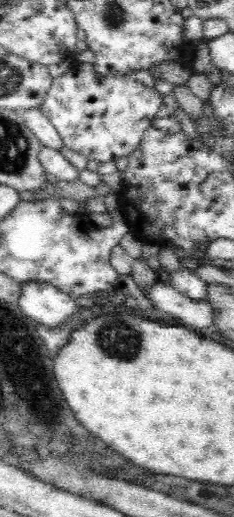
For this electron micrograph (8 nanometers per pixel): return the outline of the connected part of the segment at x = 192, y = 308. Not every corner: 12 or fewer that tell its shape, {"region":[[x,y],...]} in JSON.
{"region":[[162,281],[144,291],[186,329],[214,327],[214,307]]}

